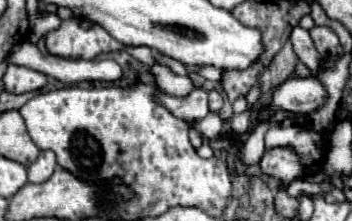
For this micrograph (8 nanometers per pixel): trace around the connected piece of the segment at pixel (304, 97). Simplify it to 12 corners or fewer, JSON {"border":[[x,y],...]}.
{"border":[[316,75],[292,77],[276,89],[272,103],[310,113],[328,91]]}

